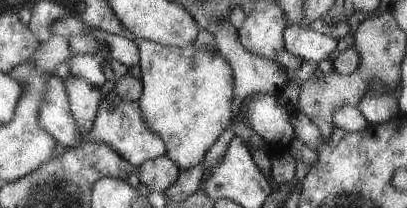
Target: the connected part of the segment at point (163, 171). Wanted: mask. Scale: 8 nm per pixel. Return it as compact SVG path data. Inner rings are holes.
M165 154L138 166L137 176L152 191L163 192L177 180L179 173L180 168Z

